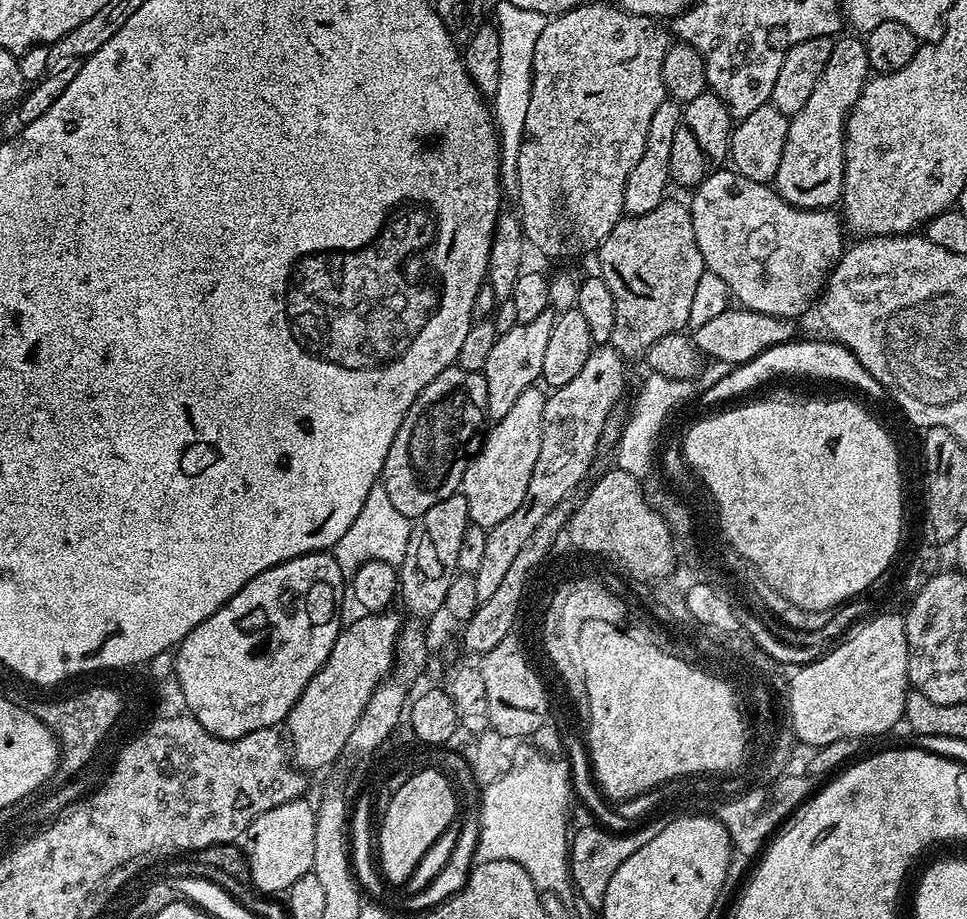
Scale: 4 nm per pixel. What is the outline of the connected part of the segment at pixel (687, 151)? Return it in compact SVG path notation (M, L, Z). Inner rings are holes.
M711 90L683 105L678 130L674 130L674 146L670 149L671 183L692 190L710 178L710 174L721 171L730 156L733 127L734 121L727 106Z

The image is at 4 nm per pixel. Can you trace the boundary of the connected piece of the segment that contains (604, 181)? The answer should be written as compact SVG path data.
M581 3L579 8L572 8L569 12L561 12L559 16L549 19L546 30L542 30L542 35L538 38L538 43L534 45L534 66L532 67L532 89L530 90L530 107L526 114L526 130L524 131L524 141L522 142L522 150L518 154L518 186L520 191L518 199L520 199L520 209L518 215L520 223L524 225L524 239L529 245L532 244L540 252L545 252L548 256L580 256L583 252L599 249L600 243L606 238L606 234L610 234L610 230L614 230L616 223L625 215L624 211L624 191L626 190L626 178L630 178L630 170L634 170L634 166L638 166L638 162L642 158L642 150L646 150L646 130L650 130L650 118L654 118L654 110L658 110L658 106L665 100L666 93L664 90L664 79L662 78L662 62L664 55L668 49L669 37L664 37L664 32L659 28L657 21L650 16L635 16L629 12L623 12L622 9L608 4L588 4Z

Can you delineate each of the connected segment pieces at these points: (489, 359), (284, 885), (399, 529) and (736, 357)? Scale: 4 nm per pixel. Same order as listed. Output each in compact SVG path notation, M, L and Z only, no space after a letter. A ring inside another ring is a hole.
M549 310L538 314L534 322L516 324L510 330L499 333L486 357L484 377L486 378L487 419L495 422L506 418L514 407L514 402L521 397L527 388L533 387L540 380L542 361L546 355L546 346L550 339L550 330L554 330L557 313Z
M301 798L286 802L282 806L274 806L258 814L258 818L254 818L244 831L242 847L248 856L252 884L257 893L287 893L290 885L298 882L302 874L312 871L316 810L306 801L307 799Z
M377 486L366 494L366 503L358 518L350 525L350 530L338 538L334 549L334 555L338 566L346 574L354 573L368 560L377 560L399 566L402 558L406 558L406 542L410 542L413 521L406 514L390 503L390 494L386 494L383 486Z
M729 306L718 318L710 318L710 322L695 325L690 339L697 350L705 357L713 356L724 364L748 364L767 354L772 348L780 348L795 334L795 323L783 320L780 316L771 316L755 312L743 306Z

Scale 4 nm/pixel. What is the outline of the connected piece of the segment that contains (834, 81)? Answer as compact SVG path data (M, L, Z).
M841 35L830 50L830 59L826 62L826 70L822 70L822 78L814 85L810 99L796 116L788 121L786 146L782 146L782 162L778 162L778 174L774 187L778 195L795 208L831 209L841 203L844 195L844 131L848 125L848 116L862 94L864 84L870 79L868 66L868 46L863 39L855 35Z

